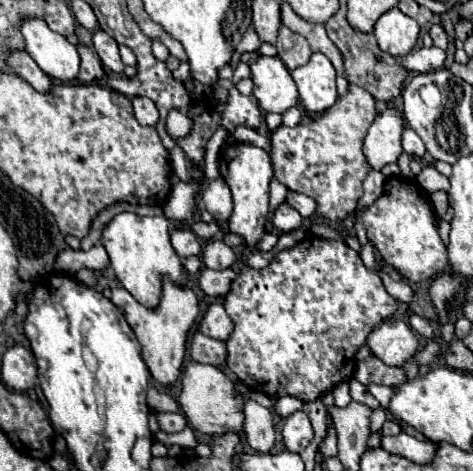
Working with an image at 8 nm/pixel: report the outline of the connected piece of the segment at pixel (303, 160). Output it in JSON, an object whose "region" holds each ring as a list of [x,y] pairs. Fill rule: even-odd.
{"region":[[[350,86],[348,94],[326,110],[320,118],[298,124],[296,128],[280,126],[272,136],[274,176],[290,190],[312,196],[318,202],[318,214],[330,220],[342,220],[358,210],[362,182],[372,170],[362,154],[362,140],[374,122],[374,100],[362,88]]]}

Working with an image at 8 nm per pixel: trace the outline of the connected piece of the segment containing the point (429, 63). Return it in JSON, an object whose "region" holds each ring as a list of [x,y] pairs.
{"region":[[[438,46],[420,48],[410,52],[408,56],[402,56],[402,66],[414,72],[432,72],[432,70],[444,68],[444,62],[446,62],[446,50]]]}

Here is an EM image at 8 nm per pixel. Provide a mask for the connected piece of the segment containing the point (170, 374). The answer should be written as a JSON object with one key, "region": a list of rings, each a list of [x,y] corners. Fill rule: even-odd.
{"region":[[[164,280],[164,292],[160,306],[156,310],[146,310],[124,288],[111,289],[111,301],[126,310],[126,322],[134,330],[140,346],[142,346],[142,360],[150,370],[150,376],[160,384],[160,386],[170,386],[178,380],[180,370],[182,370],[182,360],[186,352],[186,336],[190,326],[200,314],[198,300],[190,288],[178,288]]]}

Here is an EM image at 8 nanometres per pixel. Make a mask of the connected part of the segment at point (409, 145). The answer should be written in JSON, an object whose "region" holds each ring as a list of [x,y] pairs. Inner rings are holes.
{"region":[[[404,128],[404,134],[402,134],[402,148],[408,156],[414,156],[414,158],[422,158],[426,154],[426,146],[422,142],[422,138],[412,130],[412,128]]]}

